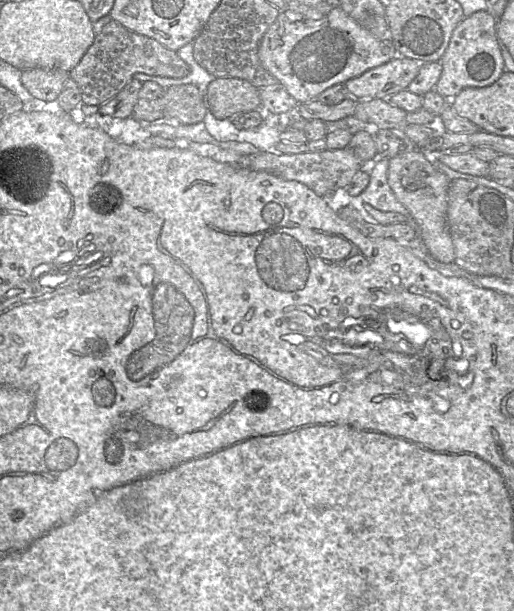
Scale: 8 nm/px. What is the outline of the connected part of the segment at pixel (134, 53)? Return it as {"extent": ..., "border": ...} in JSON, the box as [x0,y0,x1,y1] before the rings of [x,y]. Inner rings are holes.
{"extent":[69,20,189,106],"border":[[[111,20],[95,35],[92,45],[69,74],[80,88],[82,103],[101,106],[122,90],[136,73],[183,78],[189,74],[189,66],[179,58],[176,51]]]}

